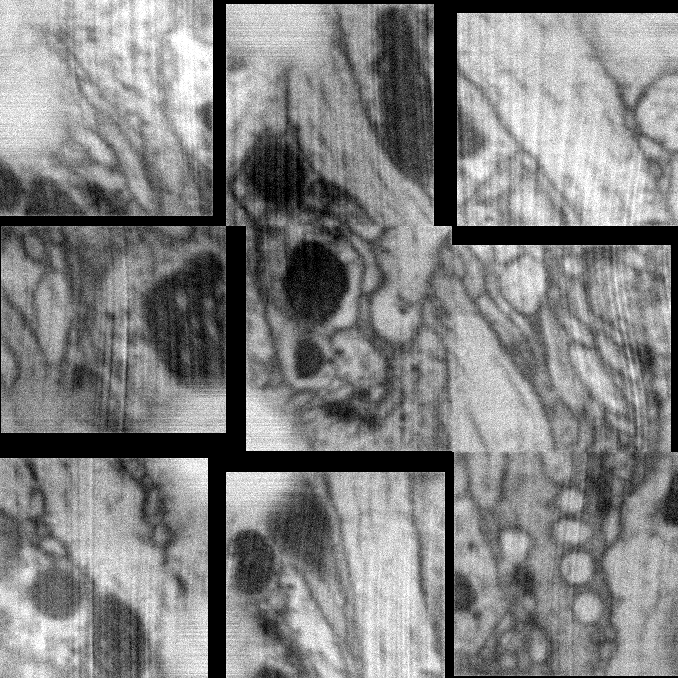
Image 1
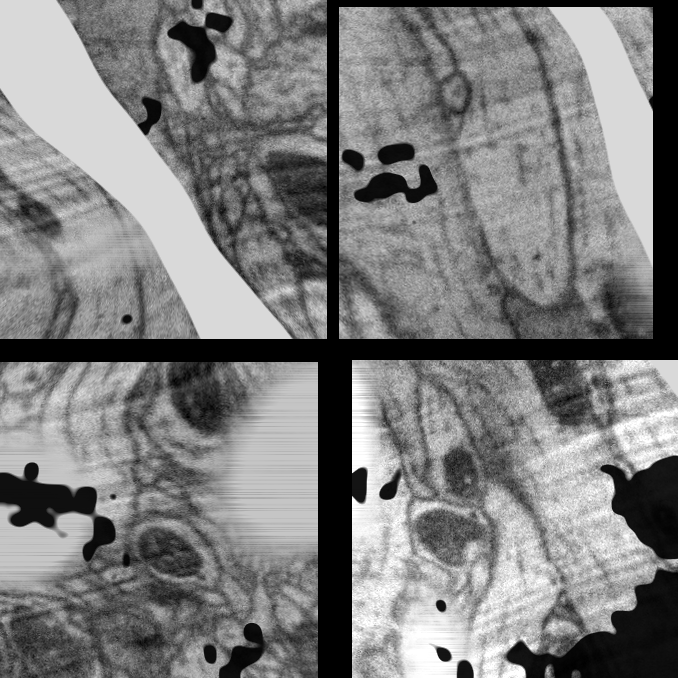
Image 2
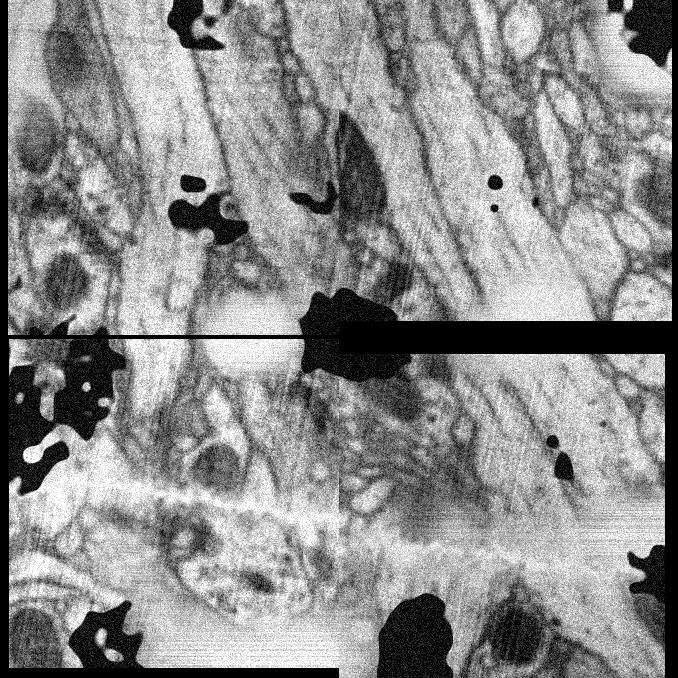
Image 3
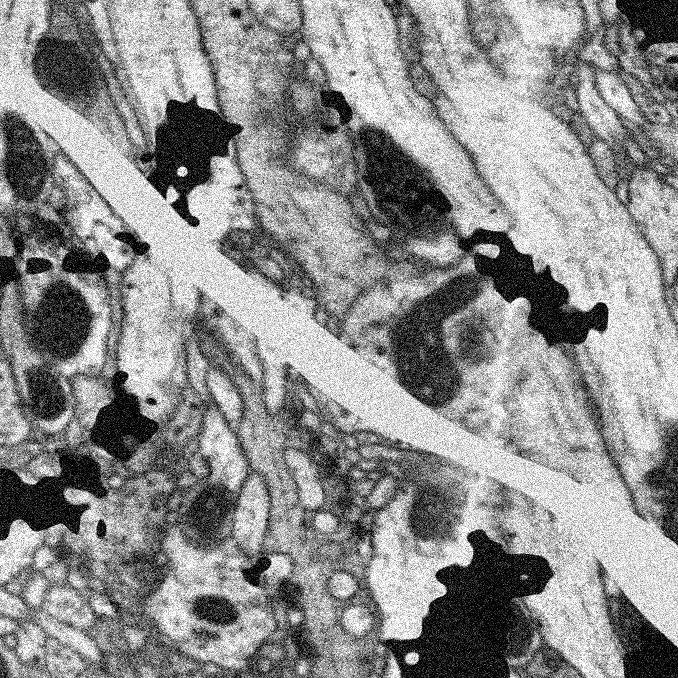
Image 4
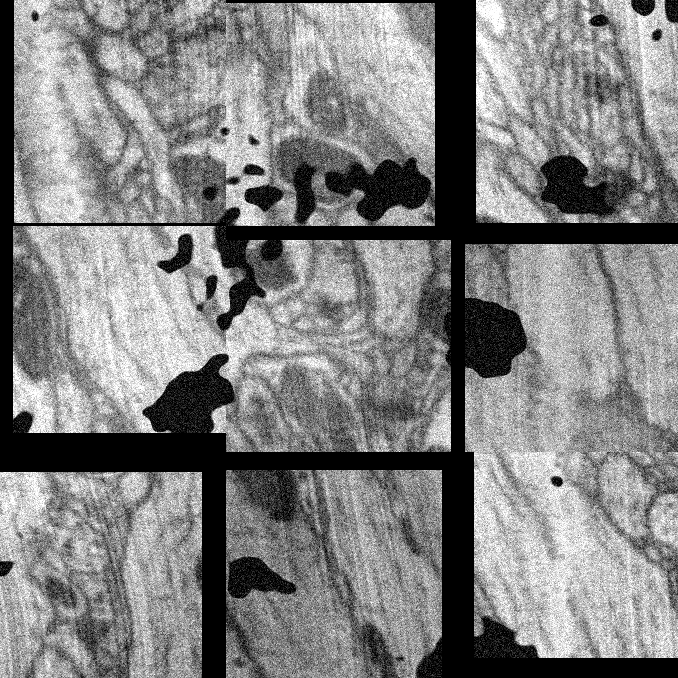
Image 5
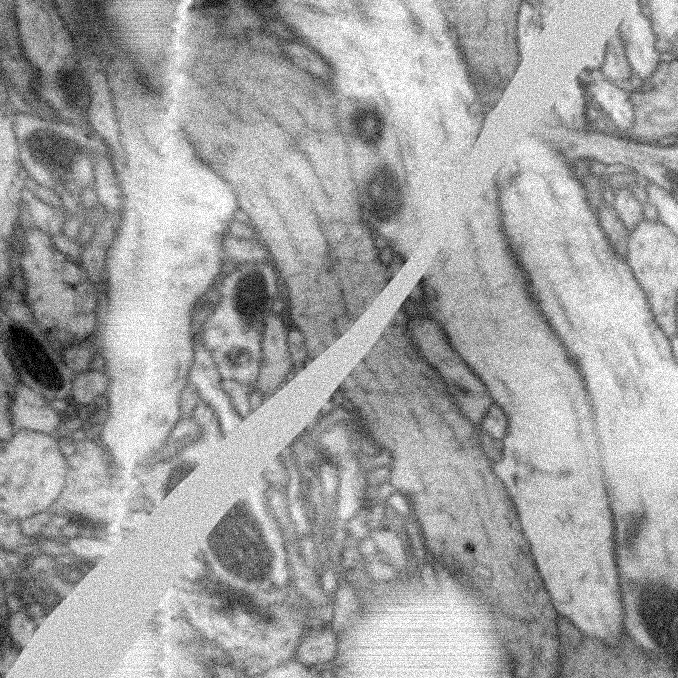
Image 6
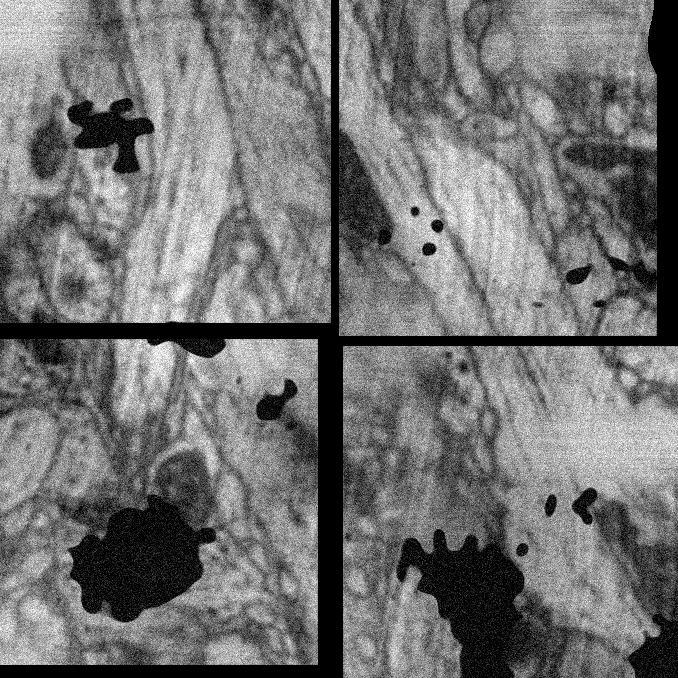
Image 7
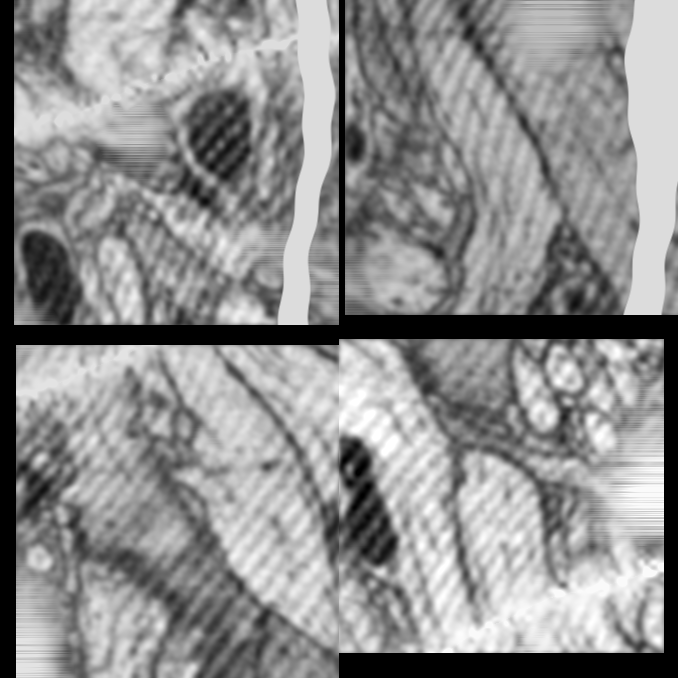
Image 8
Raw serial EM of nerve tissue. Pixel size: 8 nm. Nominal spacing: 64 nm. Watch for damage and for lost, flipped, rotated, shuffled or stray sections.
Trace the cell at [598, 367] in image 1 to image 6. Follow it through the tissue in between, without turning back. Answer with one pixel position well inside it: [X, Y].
[614, 102]

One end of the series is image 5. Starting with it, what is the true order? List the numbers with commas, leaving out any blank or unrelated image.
5, 2, 6, 8, 7, 3, 4, 1

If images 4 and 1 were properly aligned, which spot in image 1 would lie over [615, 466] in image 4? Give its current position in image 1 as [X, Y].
[345, 54]

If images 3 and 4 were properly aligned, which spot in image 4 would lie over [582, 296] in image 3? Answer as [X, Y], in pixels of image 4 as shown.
[652, 269]

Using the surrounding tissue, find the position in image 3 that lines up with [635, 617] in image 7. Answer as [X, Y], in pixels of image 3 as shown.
[634, 634]

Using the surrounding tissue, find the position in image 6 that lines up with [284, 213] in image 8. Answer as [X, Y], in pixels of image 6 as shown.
[329, 581]

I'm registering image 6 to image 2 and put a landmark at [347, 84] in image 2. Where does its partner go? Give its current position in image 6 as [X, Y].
[394, 417]

